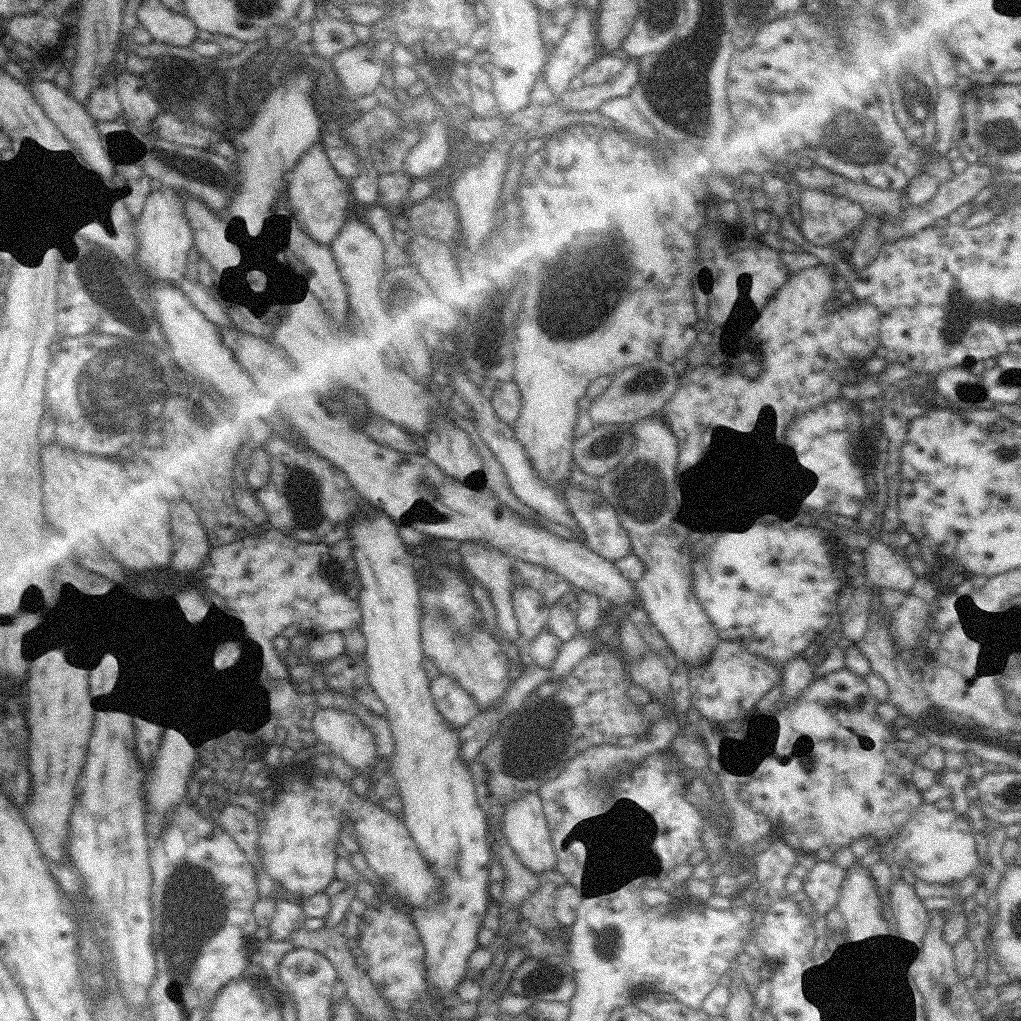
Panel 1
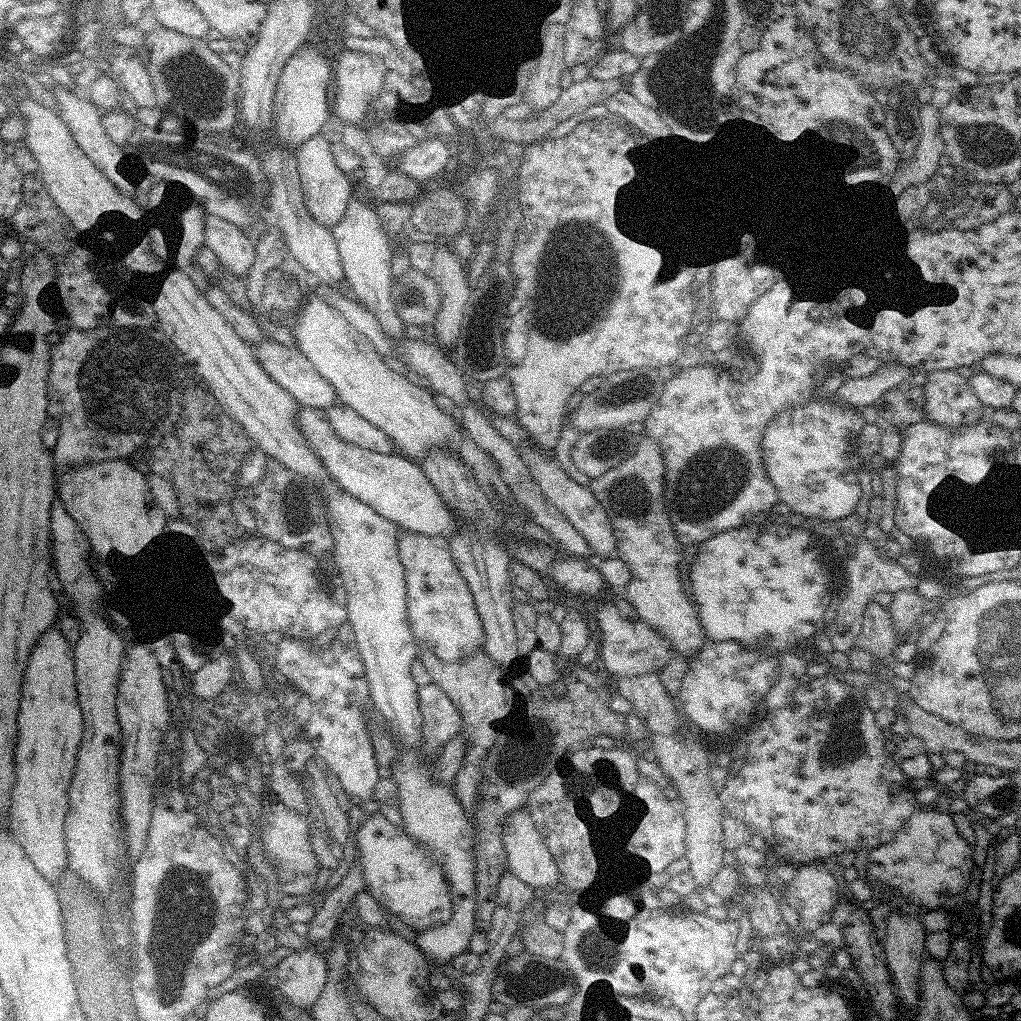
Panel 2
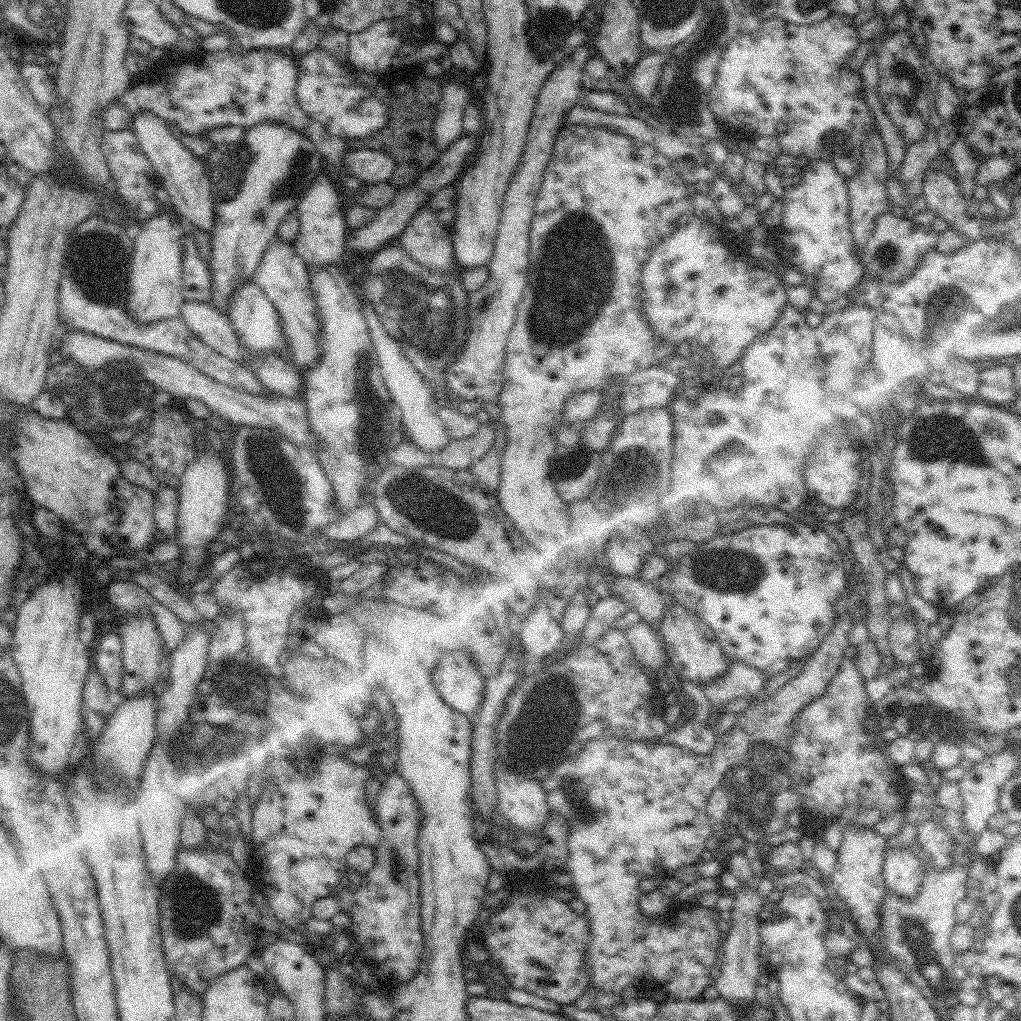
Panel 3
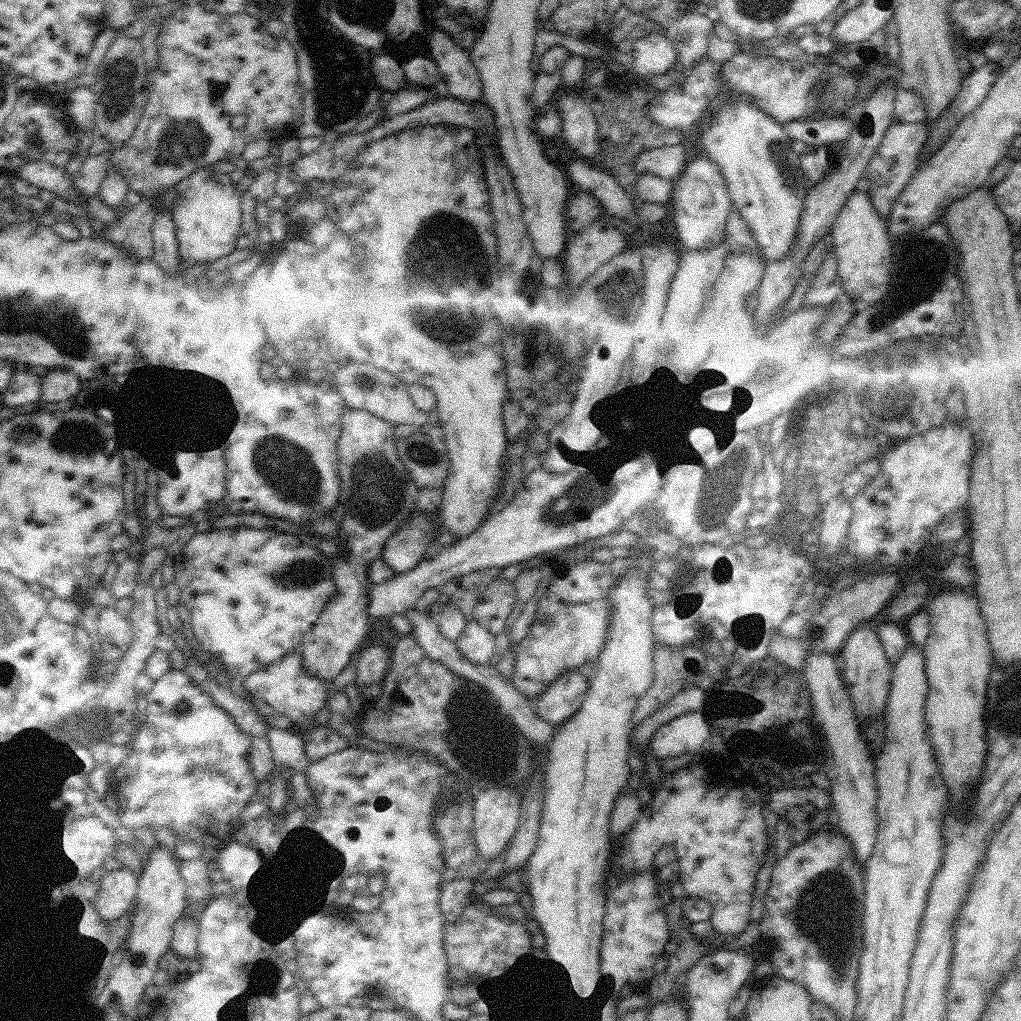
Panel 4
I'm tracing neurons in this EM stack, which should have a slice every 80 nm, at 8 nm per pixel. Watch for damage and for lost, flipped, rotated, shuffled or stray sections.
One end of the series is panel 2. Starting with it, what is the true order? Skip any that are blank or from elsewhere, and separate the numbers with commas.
2, 1, 4, 3

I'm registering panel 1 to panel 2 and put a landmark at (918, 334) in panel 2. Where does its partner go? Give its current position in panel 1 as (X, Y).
(926, 329)

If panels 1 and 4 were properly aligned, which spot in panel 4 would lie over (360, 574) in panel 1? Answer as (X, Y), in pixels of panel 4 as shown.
(660, 578)

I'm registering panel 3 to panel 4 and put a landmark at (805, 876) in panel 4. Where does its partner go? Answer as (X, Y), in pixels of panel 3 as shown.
(215, 872)

